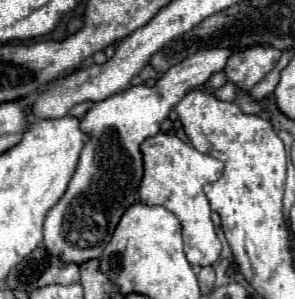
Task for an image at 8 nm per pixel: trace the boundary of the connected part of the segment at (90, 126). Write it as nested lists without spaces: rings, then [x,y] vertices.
[[[214,48],[214,50],[206,50],[206,52],[198,52],[186,60],[182,60],[180,64],[172,66],[154,86],[132,86],[120,94],[114,94],[102,102],[96,102],[86,116],[82,118],[82,130],[90,134],[90,142],[82,148],[80,160],[78,160],[78,168],[68,184],[66,194],[58,200],[58,204],[54,204],[54,208],[46,214],[44,220],[44,248],[52,254],[58,256],[60,260],[72,262],[72,264],[84,264],[86,260],[94,260],[98,258],[106,244],[112,238],[112,232],[120,220],[120,216],[124,214],[124,210],[128,206],[132,206],[136,202],[136,192],[142,180],[142,154],[140,154],[140,144],[142,140],[154,136],[160,132],[160,124],[162,120],[168,118],[170,110],[184,98],[186,92],[200,88],[214,72],[224,70],[228,56],[232,54],[232,50],[226,48]]]

